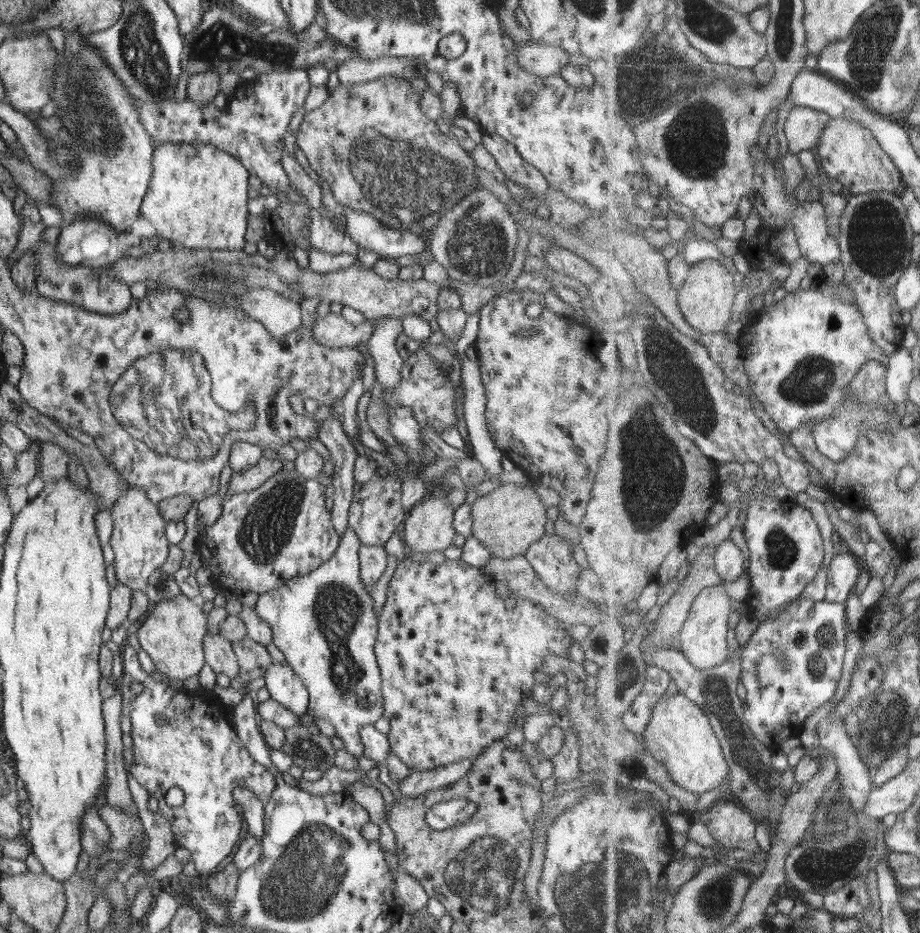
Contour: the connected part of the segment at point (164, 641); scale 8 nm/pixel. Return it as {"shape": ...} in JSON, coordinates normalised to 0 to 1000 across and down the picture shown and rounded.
{"shape":[[[200,637],[170,645],[163,660],[150,674],[153,697],[165,705],[170,718],[176,720],[179,730],[196,735],[200,729],[213,725],[224,712],[221,684],[225,678],[225,658],[222,658],[217,643],[207,642]]]}

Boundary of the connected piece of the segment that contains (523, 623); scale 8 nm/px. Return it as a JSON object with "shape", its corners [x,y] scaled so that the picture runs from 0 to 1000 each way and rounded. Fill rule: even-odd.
{"shape":[[[441,596],[438,601],[434,601],[434,603],[432,605],[432,609],[428,613],[428,616],[422,625],[421,632],[421,642],[416,650],[417,652],[415,652],[415,656],[413,656],[413,660],[411,662],[411,680],[408,688],[407,699],[414,722],[414,741],[416,748],[415,755],[417,760],[416,767],[422,771],[424,777],[424,782],[421,787],[421,790],[423,791],[425,806],[427,806],[430,810],[434,810],[435,815],[439,817],[439,819],[442,819],[443,823],[446,823],[448,826],[470,825],[471,823],[480,821],[483,819],[500,817],[504,812],[513,811],[516,809],[518,810],[521,807],[524,807],[526,803],[532,800],[533,796],[548,792],[551,787],[555,785],[555,782],[562,780],[561,757],[563,757],[563,755],[566,753],[567,749],[573,746],[573,742],[576,742],[576,740],[578,740],[582,730],[582,716],[587,716],[587,718],[589,717],[589,712],[591,712],[592,705],[593,703],[596,703],[596,701],[602,701],[602,703],[611,705],[615,704],[616,697],[618,696],[618,692],[621,692],[621,688],[624,687],[622,683],[617,681],[613,667],[610,667],[609,665],[607,665],[607,662],[597,659],[595,657],[595,654],[589,648],[584,648],[582,645],[578,645],[573,641],[566,640],[563,636],[555,635],[552,640],[545,641],[539,636],[539,627],[527,621],[526,614],[522,611],[522,609],[512,607],[511,605],[507,603],[502,598],[497,601],[485,599],[480,605],[472,605],[468,603],[466,600],[463,600],[462,602],[454,602],[451,599],[448,600],[446,599],[446,597]]]}

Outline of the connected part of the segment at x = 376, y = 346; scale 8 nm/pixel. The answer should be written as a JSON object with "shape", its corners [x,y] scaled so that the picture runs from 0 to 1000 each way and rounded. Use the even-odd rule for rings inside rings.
{"shape":[[[415,340],[405,344],[407,357],[398,371],[409,390],[407,401],[416,420],[426,420],[435,409],[438,386],[430,375],[430,363],[437,356],[437,344],[430,340]]]}

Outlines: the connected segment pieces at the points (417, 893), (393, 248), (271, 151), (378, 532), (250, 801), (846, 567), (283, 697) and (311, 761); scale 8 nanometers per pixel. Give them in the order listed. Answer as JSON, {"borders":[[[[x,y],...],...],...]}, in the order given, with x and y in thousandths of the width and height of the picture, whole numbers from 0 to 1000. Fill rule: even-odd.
{"borders":[[[[435,929],[428,935],[427,960],[437,979],[447,981],[450,977],[461,979],[466,964],[459,949]]],[[[373,221],[376,235],[375,250],[388,262],[392,268],[407,269],[415,277],[429,280],[434,274],[451,273],[467,269],[464,253],[457,253],[446,249],[426,245],[399,227],[386,226],[384,223]]],[[[333,73],[307,77],[285,78],[278,81],[274,118],[267,107],[254,103],[245,117],[237,117],[230,108],[222,113],[204,104],[192,109],[190,104],[182,108],[158,108],[145,104],[145,111],[157,140],[168,154],[174,153],[222,153],[255,167],[274,189],[280,189],[293,206],[310,206],[317,202],[305,173],[307,150],[315,150],[313,133],[322,118],[326,118],[335,103],[338,90]]],[[[423,509],[411,510],[408,513],[402,521],[393,521],[392,526],[384,532],[379,542],[378,565],[389,573],[392,584],[421,587],[423,577],[443,551],[436,541],[435,511]]],[[[260,842],[253,847],[255,856],[262,862],[265,872],[265,884],[270,892],[280,900],[286,902],[288,896],[288,863],[282,853],[270,844]]],[[[928,593],[911,595],[904,600],[900,612],[903,620],[900,643],[918,646],[926,641],[939,613],[935,601]]],[[[296,711],[287,723],[296,750],[309,756],[314,762],[333,771],[336,756],[336,742],[329,729],[313,711]]],[[[335,776],[332,778],[324,777],[310,780],[310,792],[305,800],[305,805],[315,810],[322,821],[326,821],[326,823],[333,826],[346,824],[350,827],[363,820],[363,811],[365,808],[360,792],[339,781]]]]}

